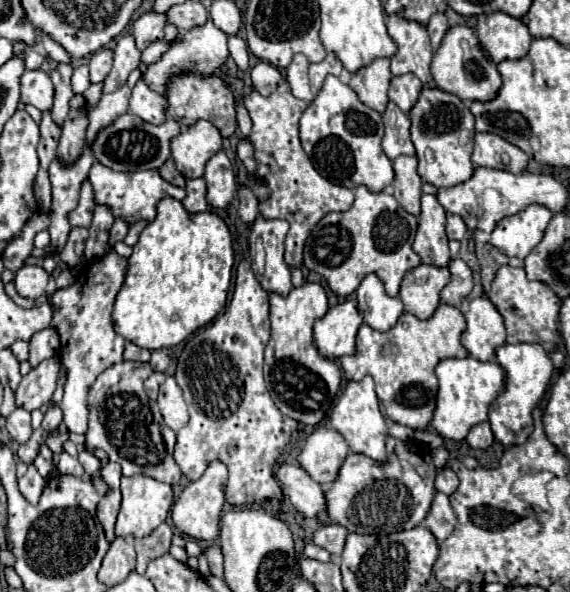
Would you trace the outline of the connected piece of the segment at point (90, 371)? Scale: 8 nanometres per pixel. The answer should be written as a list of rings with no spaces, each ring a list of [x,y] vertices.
[[[109,252],[101,260],[89,264],[73,286],[57,290],[57,294],[53,296],[53,304],[57,306],[57,310],[53,314],[51,326],[59,332],[61,338],[59,356],[67,368],[67,382],[61,400],[61,410],[63,410],[63,424],[67,426],[69,432],[75,434],[87,432],[89,388],[103,370],[123,362],[125,338],[113,330],[111,310],[115,296],[125,282],[125,274],[127,274],[127,260],[117,256],[115,252]]]

